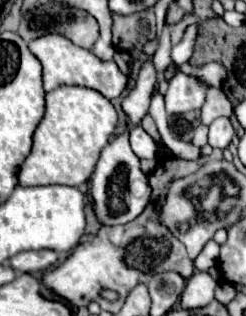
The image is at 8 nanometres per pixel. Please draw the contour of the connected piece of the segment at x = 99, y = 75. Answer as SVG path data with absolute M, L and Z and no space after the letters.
M53 33L53 35L39 37L39 39L29 43L29 49L43 65L43 85L45 85L45 91L53 91L59 85L79 85L79 87L95 89L95 91L99 91L107 99L117 99L125 91L127 75L117 67L117 63L113 59L111 61L103 61L97 55L93 55L93 51L83 49L79 45L73 45L63 35L55 35Z

